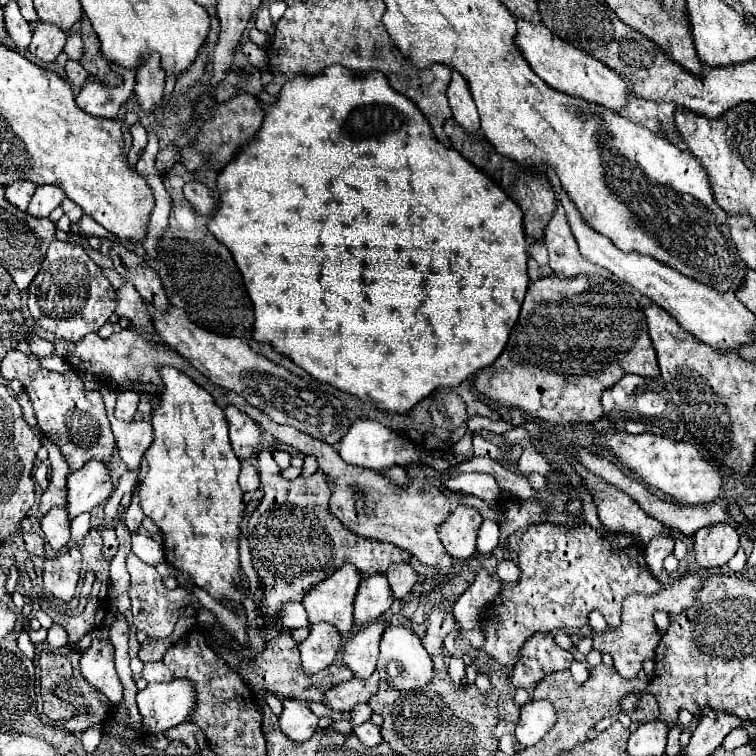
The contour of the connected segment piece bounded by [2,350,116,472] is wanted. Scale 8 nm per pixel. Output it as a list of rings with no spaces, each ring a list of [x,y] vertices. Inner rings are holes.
[[[8,350],[2,360],[2,374],[8,380],[20,380],[24,390],[30,396],[30,404],[34,408],[34,416],[44,436],[48,436],[66,458],[70,472],[80,470],[86,462],[98,460],[108,464],[112,460],[116,442],[112,436],[110,420],[104,408],[102,394],[96,390],[86,390],[80,376],[72,370],[68,372],[52,372],[40,366],[36,356],[22,354],[18,350]]]

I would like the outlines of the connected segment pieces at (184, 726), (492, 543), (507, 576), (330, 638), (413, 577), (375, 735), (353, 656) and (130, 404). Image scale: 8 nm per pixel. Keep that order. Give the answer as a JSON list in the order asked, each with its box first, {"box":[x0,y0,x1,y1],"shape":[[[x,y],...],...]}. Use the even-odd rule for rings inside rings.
[{"box":[166,720,200,752],"shape":[[[190,720],[182,722],[178,728],[170,728],[166,732],[166,738],[178,740],[178,742],[186,744],[188,748],[196,750],[196,752],[200,750],[200,732],[198,732],[198,726],[194,722],[190,722]]]},{"box":[478,520,498,554],"shape":[[[484,520],[482,526],[480,526],[480,532],[478,532],[478,552],[480,554],[488,554],[496,548],[498,544],[498,524],[496,522],[490,522],[490,520]]]},{"box":[498,558,520,584],"shape":[[[506,558],[506,560],[498,562],[498,576],[500,576],[502,582],[514,584],[520,578],[520,568],[514,564],[514,560]]]},{"box":[298,622,342,676],"shape":[[[328,622],[310,624],[310,636],[298,646],[302,668],[308,676],[330,666],[342,646],[342,634]]]},{"box":[386,562,418,598],"shape":[[[402,562],[398,566],[390,566],[390,570],[386,572],[386,576],[390,580],[390,588],[392,588],[392,592],[394,592],[396,598],[408,596],[410,590],[418,582],[418,574],[416,574],[416,570],[408,562]]]},{"box":[354,720,382,746],"shape":[[[370,720],[364,722],[364,724],[360,724],[360,726],[356,726],[356,728],[354,728],[354,734],[356,734],[356,736],[360,738],[360,742],[366,744],[366,746],[376,746],[376,744],[382,742],[380,728],[378,728],[376,724],[372,724]]]},{"box":[342,618,390,678],"shape":[[[378,618],[376,622],[372,622],[366,628],[362,628],[356,636],[352,636],[342,646],[344,664],[350,670],[354,670],[354,674],[358,678],[370,678],[370,674],[376,670],[380,638],[382,638],[382,632],[388,626],[390,626],[390,620]]]},{"box":[114,390,138,420],"shape":[[[120,390],[118,398],[116,398],[114,416],[118,420],[132,420],[136,414],[136,406],[138,406],[138,394],[130,392],[130,390]]]}]

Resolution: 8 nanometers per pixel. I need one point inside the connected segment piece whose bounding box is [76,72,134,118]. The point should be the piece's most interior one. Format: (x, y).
(102, 101)

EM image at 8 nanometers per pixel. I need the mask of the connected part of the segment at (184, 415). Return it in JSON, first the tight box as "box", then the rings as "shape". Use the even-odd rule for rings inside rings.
{"box":[140,366,244,604],"shape":[[[160,366],[158,374],[164,380],[164,390],[160,394],[160,404],[152,412],[154,442],[144,454],[148,474],[140,484],[142,510],[162,530],[164,554],[170,566],[188,572],[194,582],[216,600],[230,598],[236,604],[242,604],[238,534],[244,516],[244,502],[238,486],[240,462],[230,448],[226,414],[218,408],[214,398],[184,372],[170,366]]]}

